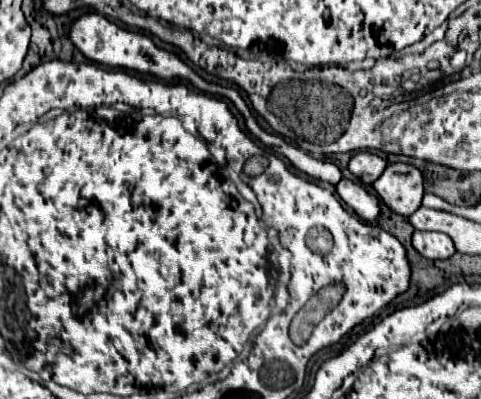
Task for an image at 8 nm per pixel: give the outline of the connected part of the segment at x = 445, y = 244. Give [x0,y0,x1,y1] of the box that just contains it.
[413,232,455,260]

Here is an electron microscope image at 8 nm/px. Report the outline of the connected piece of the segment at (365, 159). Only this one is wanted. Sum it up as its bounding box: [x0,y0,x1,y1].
[349,152,387,184]

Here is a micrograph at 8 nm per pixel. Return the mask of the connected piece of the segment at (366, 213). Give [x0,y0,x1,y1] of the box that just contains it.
[337,180,381,222]

